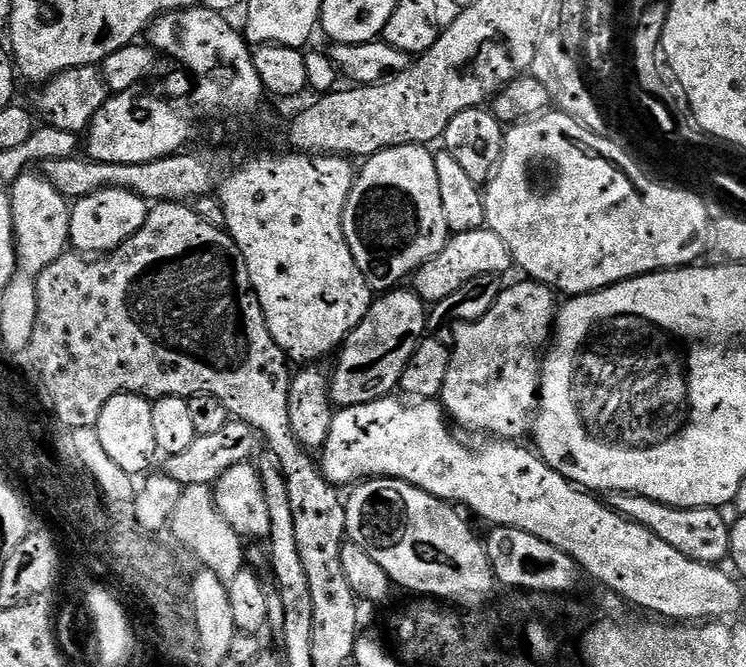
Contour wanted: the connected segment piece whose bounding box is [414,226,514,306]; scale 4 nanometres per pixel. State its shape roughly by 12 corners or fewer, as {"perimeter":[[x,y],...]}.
{"perimeter":[[488,227],[457,232],[414,274],[435,306],[479,276],[514,261]]}

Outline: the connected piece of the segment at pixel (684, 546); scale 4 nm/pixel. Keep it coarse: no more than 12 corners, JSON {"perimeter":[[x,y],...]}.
{"perimeter":[[617,492],[618,515],[686,558],[723,565],[729,521],[718,508],[672,508]]}

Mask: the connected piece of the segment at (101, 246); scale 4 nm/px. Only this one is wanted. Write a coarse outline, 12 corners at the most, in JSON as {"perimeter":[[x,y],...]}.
{"perimeter":[[103,188],[71,205],[70,244],[111,254],[141,228],[149,201]]}

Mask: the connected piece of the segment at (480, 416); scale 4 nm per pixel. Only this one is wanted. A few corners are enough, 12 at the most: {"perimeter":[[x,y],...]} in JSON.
{"perimeter":[[527,278],[459,325],[438,397],[457,429],[533,427],[558,296]]}

